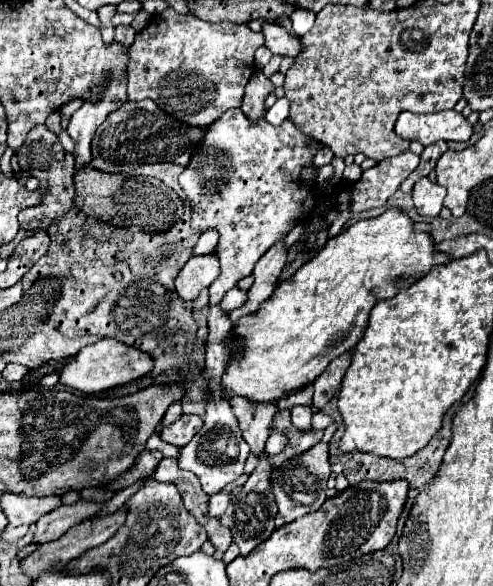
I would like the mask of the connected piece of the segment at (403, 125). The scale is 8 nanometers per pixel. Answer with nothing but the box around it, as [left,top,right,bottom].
[396,111,472,147]

